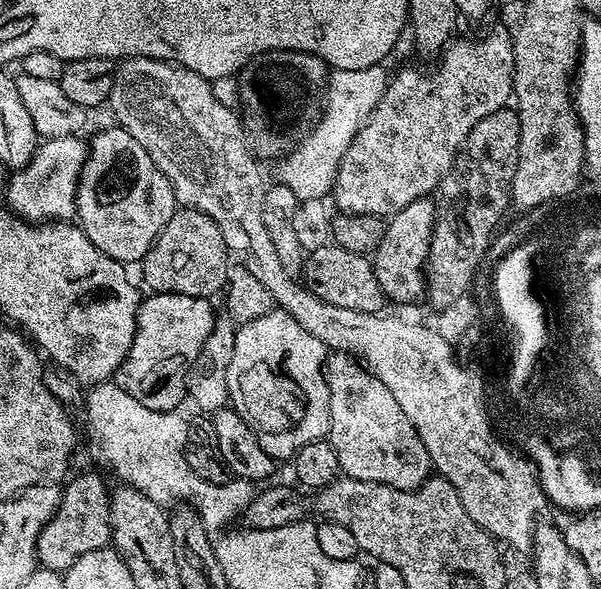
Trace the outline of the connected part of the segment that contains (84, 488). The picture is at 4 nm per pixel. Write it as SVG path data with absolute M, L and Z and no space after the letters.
M81 473L69 486L64 486L63 496L59 507L53 512L53 518L43 527L37 540L37 559L40 568L64 571L79 559L79 555L87 555L87 551L104 549L110 544L113 535L113 524L109 514L110 486L105 486L105 481L97 473Z

